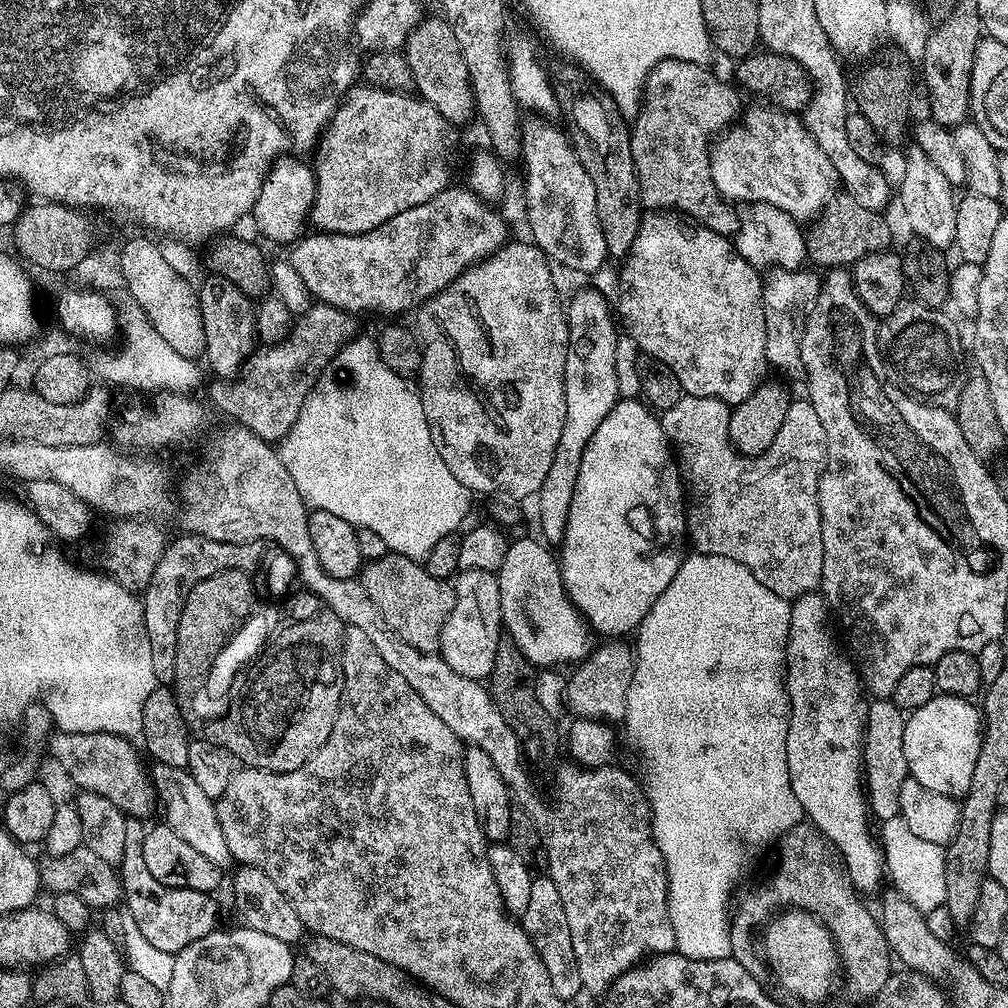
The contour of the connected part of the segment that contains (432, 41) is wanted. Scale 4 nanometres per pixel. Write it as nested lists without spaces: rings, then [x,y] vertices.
[[[425,15],[416,29],[408,35],[402,51],[410,66],[412,83],[420,99],[430,102],[430,106],[434,106],[434,110],[438,110],[438,114],[442,114],[442,118],[446,118],[451,124],[463,126],[468,119],[473,119],[476,99],[472,97],[466,58],[462,58],[462,46],[458,46],[458,38],[454,38],[454,30],[450,30],[443,15]]]

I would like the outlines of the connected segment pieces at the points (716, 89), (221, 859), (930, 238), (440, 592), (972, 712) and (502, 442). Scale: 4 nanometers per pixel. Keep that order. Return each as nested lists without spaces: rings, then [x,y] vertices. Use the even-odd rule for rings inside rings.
[[[663,60],[655,64],[645,78],[639,108],[630,124],[630,150],[636,167],[641,205],[648,210],[675,210],[695,223],[703,224],[704,227],[729,238],[735,237],[740,231],[741,213],[735,212],[732,209],[735,207],[720,195],[718,186],[714,186],[714,178],[710,178],[708,153],[713,137],[731,125],[741,111],[741,93],[733,88],[726,81],[719,80],[704,64],[685,60]]]
[[[165,764],[153,765],[151,771],[157,795],[162,799],[163,819],[168,827],[178,834],[178,838],[186,838],[194,850],[199,850],[205,858],[210,858],[221,870],[227,869],[227,864],[233,863],[230,846],[226,846],[226,838],[222,834],[222,826],[218,826],[218,814],[213,800],[199,787],[198,782],[188,773],[187,768],[175,768]]]
[[[913,146],[904,160],[904,177],[898,180],[898,204],[904,207],[904,216],[912,227],[913,237],[925,240],[930,246],[948,250],[955,245],[954,218],[958,196],[947,177],[930,162],[918,146]]]
[[[388,552],[376,560],[369,560],[361,567],[358,573],[360,585],[370,594],[370,602],[378,606],[382,618],[388,627],[410,646],[414,646],[420,652],[435,653],[440,647],[440,630],[444,625],[450,610],[454,608],[456,601],[456,589],[447,580],[434,578],[424,568],[423,563],[411,560],[405,556],[399,556],[397,552]]]
[[[938,694],[930,698],[926,706],[918,706],[918,710],[907,713],[902,747],[906,750],[908,775],[922,782],[926,790],[934,790],[934,794],[963,798],[970,790],[982,739],[982,712],[972,703],[963,696]]]
[[[531,242],[512,243],[505,243],[491,256],[465,269],[435,297],[434,316],[441,333],[428,336],[428,364],[420,364],[418,391],[422,410],[426,414],[428,434],[434,438],[434,446],[438,454],[442,454],[442,462],[450,466],[450,474],[454,474],[454,478],[458,478],[469,493],[501,492],[532,498],[538,492],[546,470],[550,469],[566,417],[563,380],[568,348],[568,318],[565,305],[562,302],[560,305],[556,284],[552,281],[553,265],[543,250]],[[460,368],[484,391],[489,406],[496,411],[505,430],[492,421],[483,402],[468,389]]]

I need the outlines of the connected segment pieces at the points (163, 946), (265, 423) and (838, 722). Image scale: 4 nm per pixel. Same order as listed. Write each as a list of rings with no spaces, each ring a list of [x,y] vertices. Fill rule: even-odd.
[[[129,818],[126,822],[126,854],[122,854],[122,862],[118,865],[122,900],[125,905],[128,903],[131,923],[142,932],[150,946],[175,954],[190,946],[190,942],[198,942],[198,938],[217,931],[216,904],[207,892],[171,888],[158,882],[158,878],[146,870],[146,862],[142,858],[145,831],[143,819]]]
[[[313,303],[301,316],[295,317],[285,340],[257,347],[241,368],[239,376],[227,382],[213,383],[211,388],[216,392],[228,392],[228,408],[236,412],[233,421],[244,416],[244,425],[254,426],[254,431],[263,440],[279,442],[296,421],[302,402],[317,378],[324,373],[324,367],[351,340],[356,339],[356,320],[357,317],[346,310]]]
[[[819,591],[799,596],[791,601],[791,606],[786,659],[789,702],[786,762],[790,786],[794,790],[794,798],[798,798],[802,806],[805,817],[828,839],[829,844],[838,853],[844,871],[848,874],[848,880],[856,891],[861,894],[876,891],[879,893],[880,883],[885,883],[886,880],[886,865],[883,847],[878,843],[874,832],[868,829],[870,809],[866,799],[866,785],[862,779],[865,725],[862,723],[862,704],[860,708],[860,673],[856,671],[855,663],[846,655],[838,636],[836,641],[836,636],[828,625],[830,609]]]

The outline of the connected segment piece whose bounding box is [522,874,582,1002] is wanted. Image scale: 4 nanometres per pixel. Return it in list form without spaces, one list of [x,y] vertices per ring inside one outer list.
[[[540,874],[533,879],[530,902],[526,905],[522,923],[534,950],[538,950],[538,958],[542,958],[542,966],[546,966],[546,974],[550,974],[550,982],[554,982],[554,990],[564,1000],[575,1001],[575,996],[582,992],[582,978],[578,978],[578,962],[574,958],[574,942],[570,942],[566,909],[562,906],[562,897],[558,895],[558,886],[554,886],[548,875]]]

